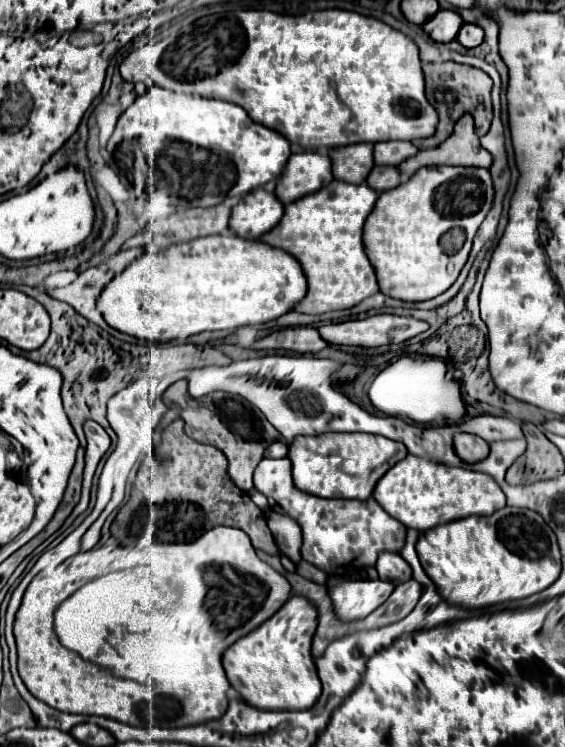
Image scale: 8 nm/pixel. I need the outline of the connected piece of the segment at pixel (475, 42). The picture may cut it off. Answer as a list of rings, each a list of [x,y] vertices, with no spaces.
[[[464,23],[458,31],[458,37],[460,45],[464,45],[466,49],[472,49],[472,47],[478,47],[484,39],[484,31],[478,27],[478,25],[472,25],[472,23]]]

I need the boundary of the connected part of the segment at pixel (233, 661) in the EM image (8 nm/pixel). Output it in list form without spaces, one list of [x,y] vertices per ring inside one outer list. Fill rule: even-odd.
[[[290,597],[284,607],[266,623],[250,631],[222,653],[222,667],[230,685],[242,699],[260,709],[308,709],[320,697],[320,679],[310,655],[312,635],[316,631],[316,607],[304,597]]]

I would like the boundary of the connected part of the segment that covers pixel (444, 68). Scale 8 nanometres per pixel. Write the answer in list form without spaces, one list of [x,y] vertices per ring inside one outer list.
[[[426,63],[424,67],[424,79],[426,79],[426,99],[428,103],[436,109],[438,113],[438,127],[432,137],[426,139],[414,139],[412,143],[418,149],[430,149],[438,147],[446,137],[450,137],[454,123],[464,115],[470,113],[476,121],[476,135],[482,137],[490,129],[492,121],[492,103],[490,103],[490,89],[492,89],[492,79],[470,65],[460,65],[460,63]]]

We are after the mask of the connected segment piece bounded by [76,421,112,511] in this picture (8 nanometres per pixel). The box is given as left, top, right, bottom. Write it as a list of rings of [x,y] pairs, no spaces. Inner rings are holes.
[[[86,421],[84,423],[84,435],[88,439],[88,447],[86,447],[86,465],[84,465],[84,491],[82,491],[82,505],[76,507],[76,511],[84,511],[88,507],[88,499],[90,499],[90,485],[92,485],[92,477],[94,471],[100,463],[100,459],[104,457],[104,453],[110,447],[110,437],[108,433],[96,423],[96,421]]]

